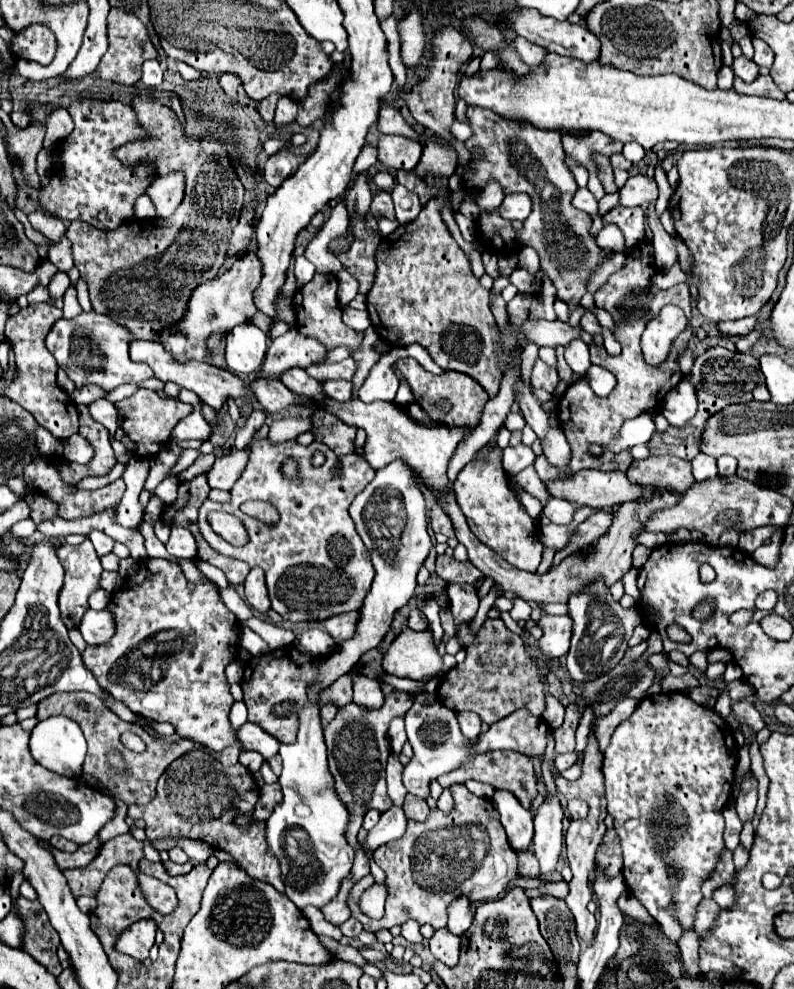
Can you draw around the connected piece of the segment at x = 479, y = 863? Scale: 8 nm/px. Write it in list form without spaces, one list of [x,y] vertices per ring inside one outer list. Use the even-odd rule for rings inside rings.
[[[462,783],[452,785],[450,793],[456,803],[452,815],[434,809],[426,821],[410,819],[402,839],[384,843],[374,851],[374,861],[386,871],[388,897],[386,913],[378,921],[360,913],[358,907],[352,909],[352,917],[362,921],[366,931],[376,933],[380,929],[390,929],[402,925],[406,919],[416,919],[420,925],[430,923],[434,929],[440,929],[446,927],[448,905],[458,897],[468,897],[472,903],[484,903],[498,899],[504,893],[506,883],[518,887],[530,885],[530,881],[518,879],[518,855],[508,847],[506,831],[492,801],[472,795]],[[468,829],[472,831],[472,837],[462,835]],[[474,829],[482,831],[482,839],[476,837]]]

